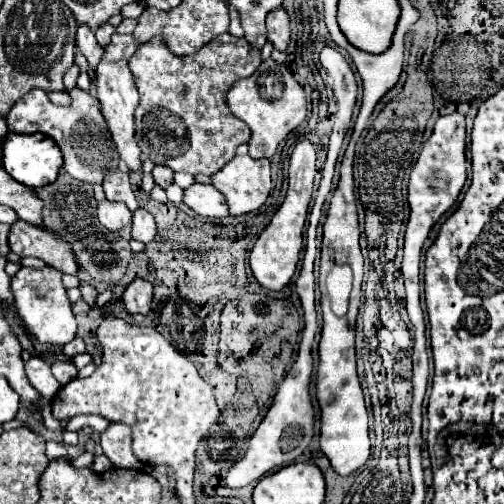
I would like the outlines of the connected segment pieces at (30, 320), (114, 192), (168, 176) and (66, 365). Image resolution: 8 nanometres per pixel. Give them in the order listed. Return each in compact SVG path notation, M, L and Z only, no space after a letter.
M21 267L17 275L11 279L11 291L15 297L15 309L21 317L25 329L35 337L37 343L51 343L63 347L75 337L77 321L71 311L71 303L67 299L65 287L61 283L61 273L53 267L31 269Z
M115 169L113 173L107 173L107 177L103 179L103 189L109 201L121 201L129 207L129 211L135 211L139 207L129 185L129 175L125 171Z
M155 165L153 169L153 179L155 179L155 185L167 189L171 183L173 183L173 171L163 167L163 165Z
M57 359L57 361L51 365L51 369L53 369L55 379L57 379L61 385L67 385L69 381L73 381L73 379L77 377L77 369L73 367L73 363L69 363L69 361L65 361L65 359Z

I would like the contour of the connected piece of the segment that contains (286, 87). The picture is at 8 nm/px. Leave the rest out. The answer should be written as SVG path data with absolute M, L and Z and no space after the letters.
M273 59L263 61L251 77L239 79L227 93L227 105L241 121L251 129L249 155L253 159L273 157L277 145L287 137L289 131L301 125L305 119L305 93L303 87L293 79L285 65L277 65Z

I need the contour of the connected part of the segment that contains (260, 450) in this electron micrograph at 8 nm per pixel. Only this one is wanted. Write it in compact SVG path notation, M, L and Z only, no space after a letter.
M313 205L311 211L311 223L309 223L309 231L307 231L307 251L301 263L301 271L299 277L295 281L301 305L303 305L303 313L305 313L305 329L301 335L301 345L299 345L299 353L297 359L291 367L291 371L285 375L283 383L277 389L277 395L273 397L273 403L267 411L267 415L263 417L261 425L257 427L257 431L251 435L249 439L249 449L245 453L245 457L229 469L225 483L229 487L243 487L249 485L251 481L255 481L257 477L265 475L267 471L279 467L279 465L289 465L293 463L311 443L313 439L313 425L315 425L315 411L311 405L311 395L309 395L309 383L311 383L311 373L313 373L313 357L311 357L311 345L315 339L315 331L317 331L317 311L315 311L315 275L313 275L313 261L315 261L315 247L317 247L317 225L319 225L319 215L321 215L321 207L323 205Z

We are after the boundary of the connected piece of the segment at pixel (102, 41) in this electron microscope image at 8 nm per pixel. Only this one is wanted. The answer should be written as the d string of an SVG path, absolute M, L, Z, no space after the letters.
M103 23L103 25L95 31L95 37L97 37L99 45L105 47L105 45L111 41L111 35L113 35L113 33L115 33L115 29L113 29L109 23Z

